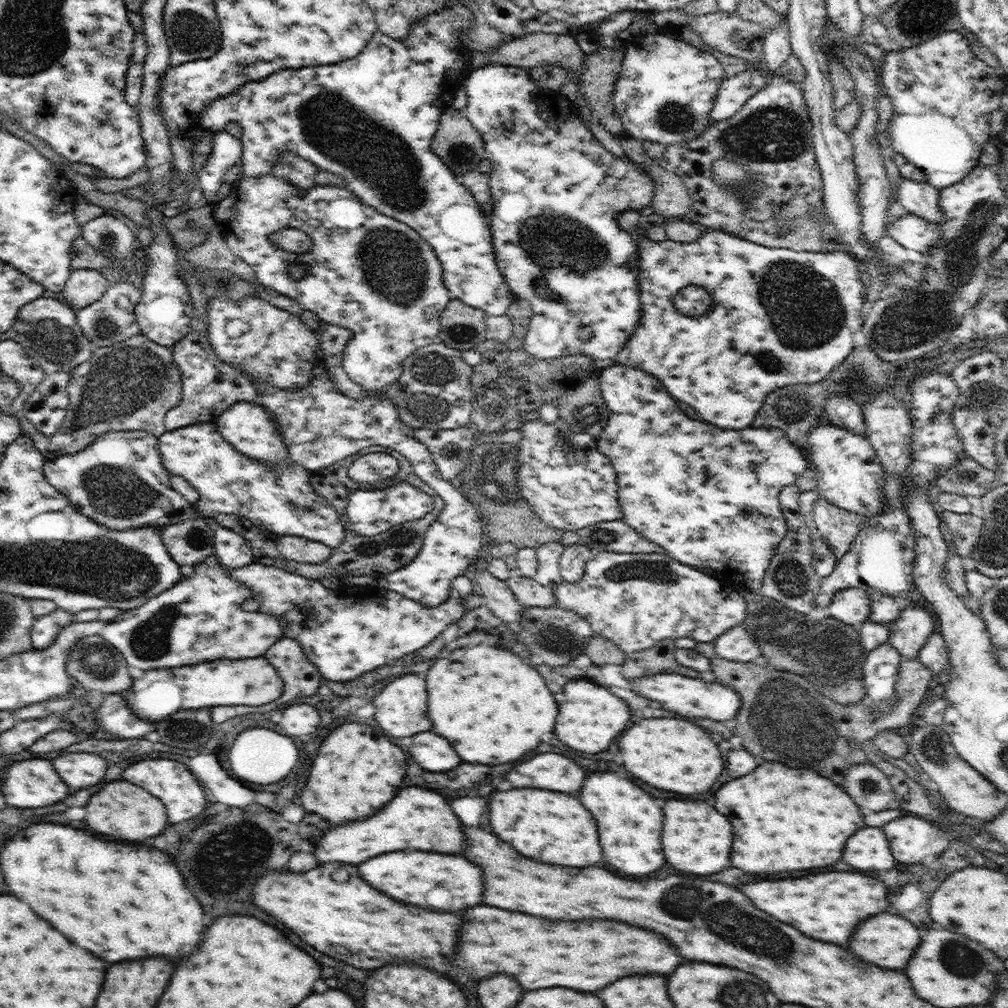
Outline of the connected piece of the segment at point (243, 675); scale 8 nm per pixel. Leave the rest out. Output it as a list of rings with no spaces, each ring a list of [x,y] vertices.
[[[254,657],[248,659],[216,659],[182,667],[146,670],[141,678],[133,681],[131,688],[125,691],[123,695],[126,697],[128,708],[136,713],[136,717],[156,723],[166,718],[168,714],[174,714],[180,709],[198,710],[198,708],[210,708],[210,706],[238,706],[238,704],[262,706],[262,704],[276,700],[282,693],[283,680],[274,666],[266,660],[266,657]]]

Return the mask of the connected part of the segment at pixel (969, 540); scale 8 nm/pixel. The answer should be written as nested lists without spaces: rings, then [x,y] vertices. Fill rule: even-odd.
[[[945,510],[941,515],[941,521],[950,530],[958,555],[970,557],[982,534],[983,518],[978,519],[972,515],[965,517],[950,510]]]

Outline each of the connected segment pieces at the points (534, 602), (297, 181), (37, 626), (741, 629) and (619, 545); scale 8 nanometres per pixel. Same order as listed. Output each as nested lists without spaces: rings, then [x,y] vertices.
[[[513,573],[505,582],[524,607],[555,606],[555,589],[542,586],[535,579]]]
[[[283,152],[271,172],[275,177],[285,178],[291,186],[299,190],[308,190],[315,185],[315,174],[320,170],[309,160],[300,158],[293,152]]]
[[[56,609],[50,614],[37,617],[31,628],[31,643],[34,649],[48,648],[55,636],[66,626],[74,622],[74,613],[64,609]]]
[[[743,623],[737,624],[713,641],[717,655],[726,660],[750,662],[761,655],[753,632]]]
[[[624,519],[602,521],[577,530],[578,543],[588,546],[591,553],[612,551],[619,553],[666,553],[657,543],[650,542],[636,532]]]

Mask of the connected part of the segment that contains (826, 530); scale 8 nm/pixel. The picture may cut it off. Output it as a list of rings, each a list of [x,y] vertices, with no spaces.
[[[819,496],[813,508],[813,520],[839,561],[850,550],[864,519]]]

